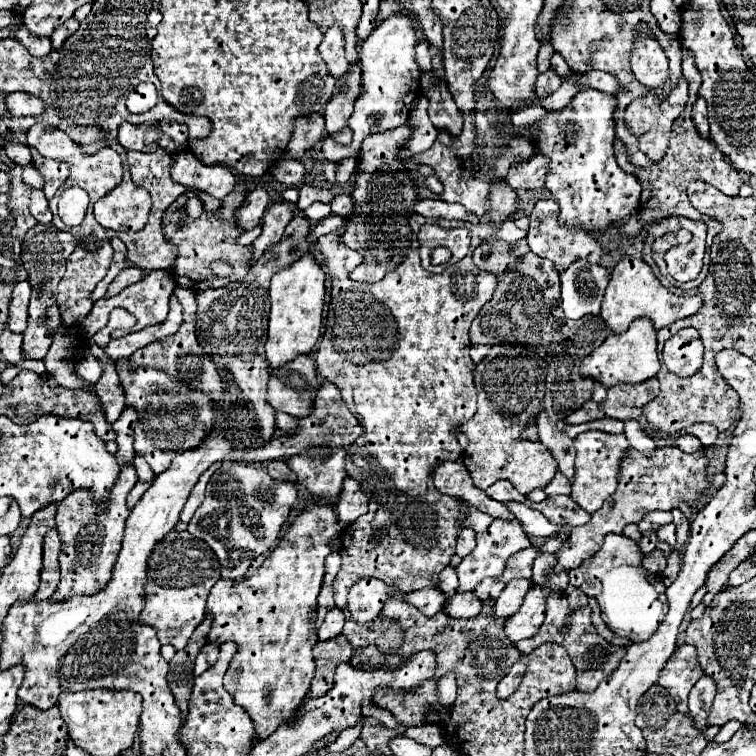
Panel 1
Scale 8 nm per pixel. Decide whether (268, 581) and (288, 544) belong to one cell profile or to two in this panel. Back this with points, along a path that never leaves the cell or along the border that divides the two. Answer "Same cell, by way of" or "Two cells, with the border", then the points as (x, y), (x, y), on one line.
Same cell, by way of (280, 563)

